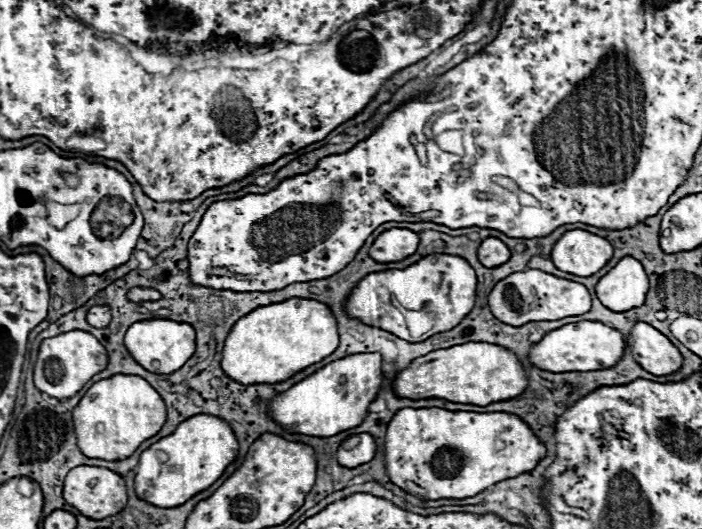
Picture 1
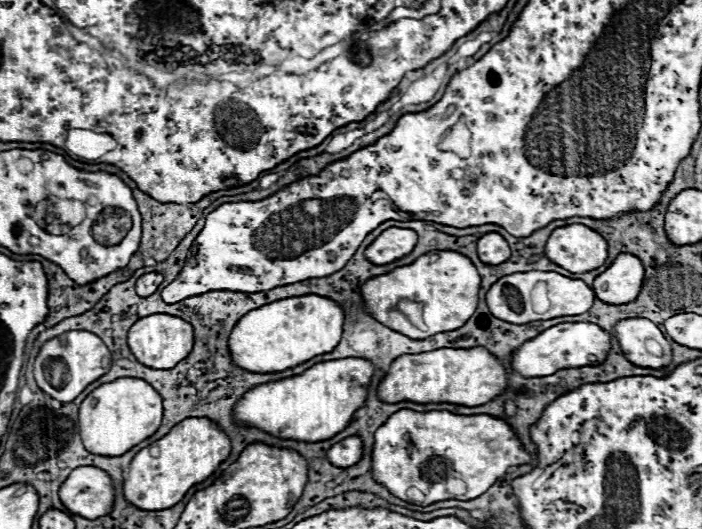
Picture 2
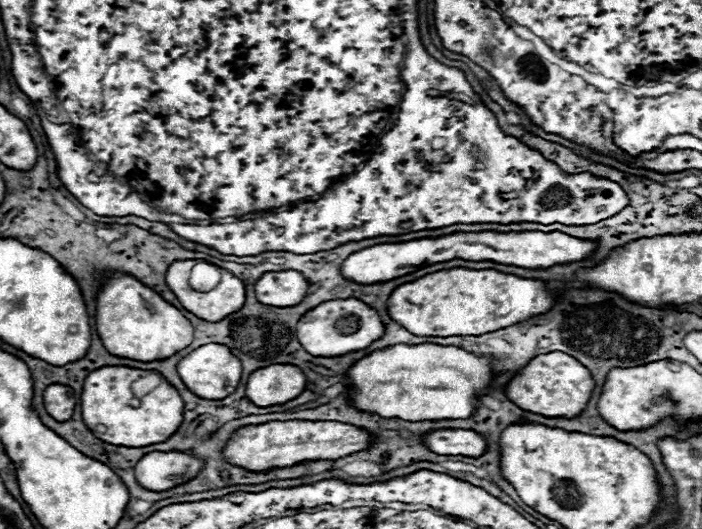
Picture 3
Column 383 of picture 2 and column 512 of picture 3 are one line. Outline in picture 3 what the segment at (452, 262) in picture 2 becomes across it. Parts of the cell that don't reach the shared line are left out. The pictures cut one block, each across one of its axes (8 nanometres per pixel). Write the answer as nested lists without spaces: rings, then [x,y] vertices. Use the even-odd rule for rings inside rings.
[[[470,268],[438,270],[414,282],[406,282],[398,286],[386,302],[388,316],[414,336],[480,336],[480,334],[494,332],[498,328],[506,328],[510,324],[528,320],[538,312],[550,310],[552,304],[554,304],[554,298],[540,280],[518,278],[496,270],[470,270]]]

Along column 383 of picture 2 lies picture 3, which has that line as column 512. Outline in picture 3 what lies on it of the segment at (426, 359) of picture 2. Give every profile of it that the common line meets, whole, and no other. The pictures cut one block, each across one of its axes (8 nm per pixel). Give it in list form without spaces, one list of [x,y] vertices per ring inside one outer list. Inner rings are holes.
[[[550,352],[532,358],[526,368],[514,376],[506,388],[506,396],[522,410],[542,414],[546,418],[576,418],[586,412],[594,386],[596,382],[584,364],[564,352]]]

